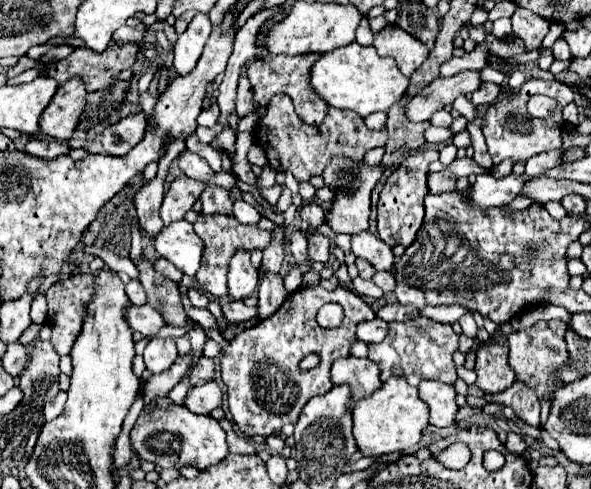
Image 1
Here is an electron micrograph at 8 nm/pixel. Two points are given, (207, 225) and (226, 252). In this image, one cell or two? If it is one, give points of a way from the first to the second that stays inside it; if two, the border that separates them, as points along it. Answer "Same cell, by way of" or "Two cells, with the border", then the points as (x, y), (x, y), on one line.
Same cell, by way of (227, 243)

